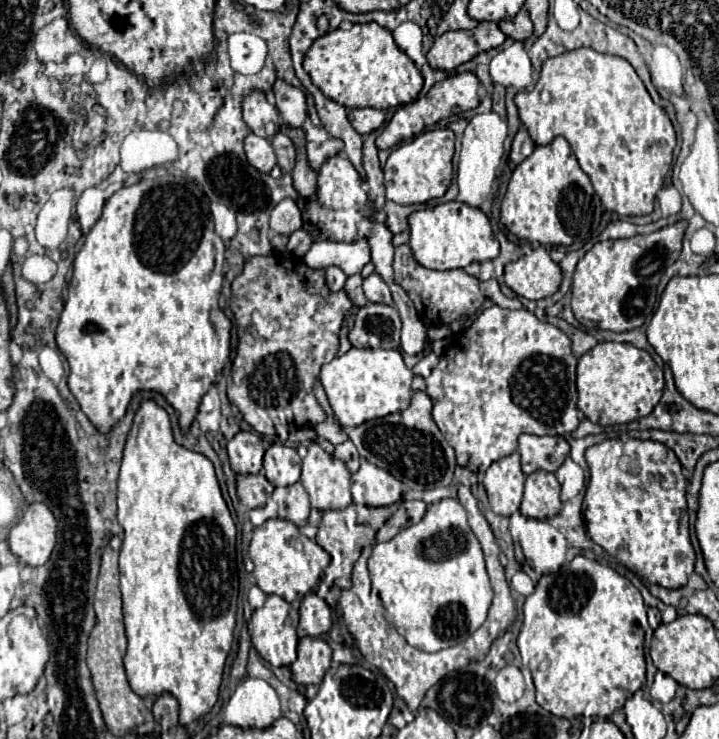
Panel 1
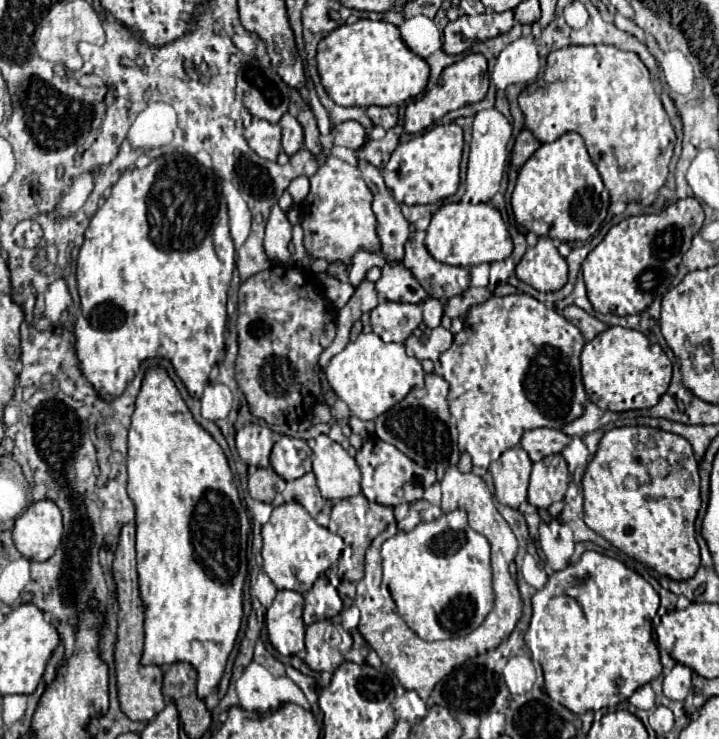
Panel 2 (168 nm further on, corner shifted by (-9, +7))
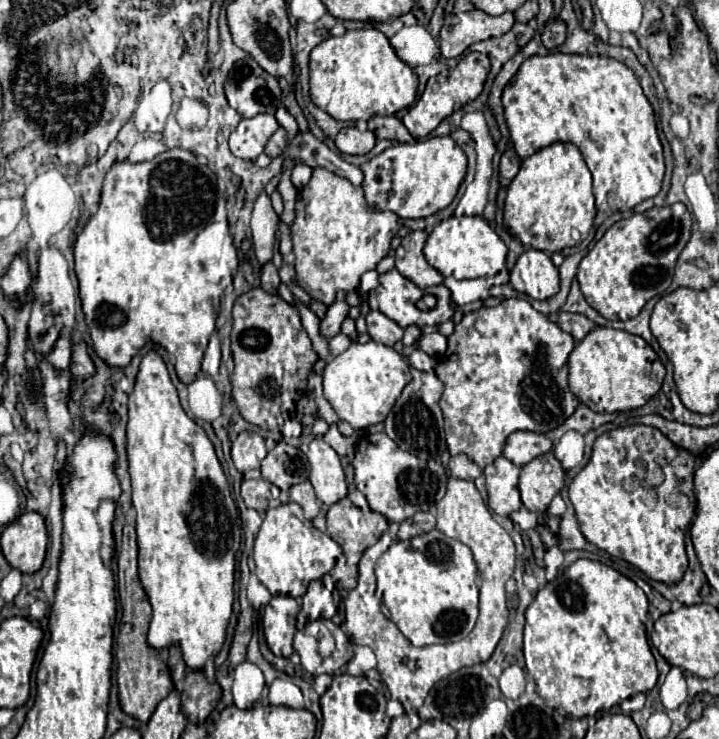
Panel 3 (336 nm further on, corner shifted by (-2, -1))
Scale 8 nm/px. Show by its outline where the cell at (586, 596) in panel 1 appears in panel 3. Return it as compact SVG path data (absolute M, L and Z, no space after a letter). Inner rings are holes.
M589 559L575 561L555 581L537 591L525 611L523 655L529 675L535 679L537 693L545 703L565 717L579 719L595 715L601 709L611 709L635 693L653 689L657 683L657 667L645 635L643 621L647 619L647 609L649 601L643 589L615 569Z

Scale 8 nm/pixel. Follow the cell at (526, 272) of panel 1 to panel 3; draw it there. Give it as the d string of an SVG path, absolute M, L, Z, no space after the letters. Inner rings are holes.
M527 249L511 269L511 285L531 299L543 301L559 291L559 271L545 251Z

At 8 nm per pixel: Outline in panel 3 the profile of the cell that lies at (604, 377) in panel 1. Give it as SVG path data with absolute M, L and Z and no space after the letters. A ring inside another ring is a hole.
M595 327L569 355L569 387L595 413L643 407L663 385L665 367L645 339L619 329Z

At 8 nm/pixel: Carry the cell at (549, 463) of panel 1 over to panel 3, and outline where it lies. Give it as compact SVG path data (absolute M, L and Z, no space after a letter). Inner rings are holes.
M515 431L507 439L503 455L517 467L523 467L537 455L551 453L551 449L553 449L553 443L545 435L531 433L531 431Z

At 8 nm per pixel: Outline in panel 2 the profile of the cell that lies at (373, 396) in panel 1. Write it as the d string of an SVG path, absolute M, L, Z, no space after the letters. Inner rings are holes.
M360 333L344 351L334 355L326 367L326 377L334 393L348 405L354 417L372 421L396 403L400 403L412 387L424 385L424 371L416 357L406 355L404 345L384 343L376 333Z

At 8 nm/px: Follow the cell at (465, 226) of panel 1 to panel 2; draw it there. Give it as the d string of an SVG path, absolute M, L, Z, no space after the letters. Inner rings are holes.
M450 203L442 205L426 229L426 247L436 261L460 267L504 261L512 255L512 239L498 209L490 203Z

